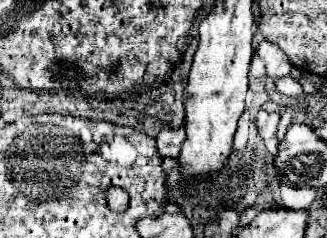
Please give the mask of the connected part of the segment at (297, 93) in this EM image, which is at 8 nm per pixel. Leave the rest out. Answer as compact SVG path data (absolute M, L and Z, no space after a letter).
M289 75L283 77L283 79L279 79L275 85L277 85L277 89L279 89L283 95L287 95L287 97L303 97L303 95L305 95L303 87L301 87L297 81L293 81Z

